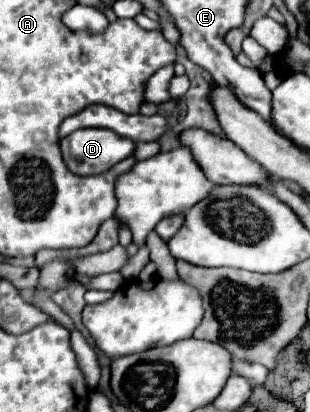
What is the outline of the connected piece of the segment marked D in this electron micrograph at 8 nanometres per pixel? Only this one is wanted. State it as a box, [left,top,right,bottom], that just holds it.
[61,128,135,176]

